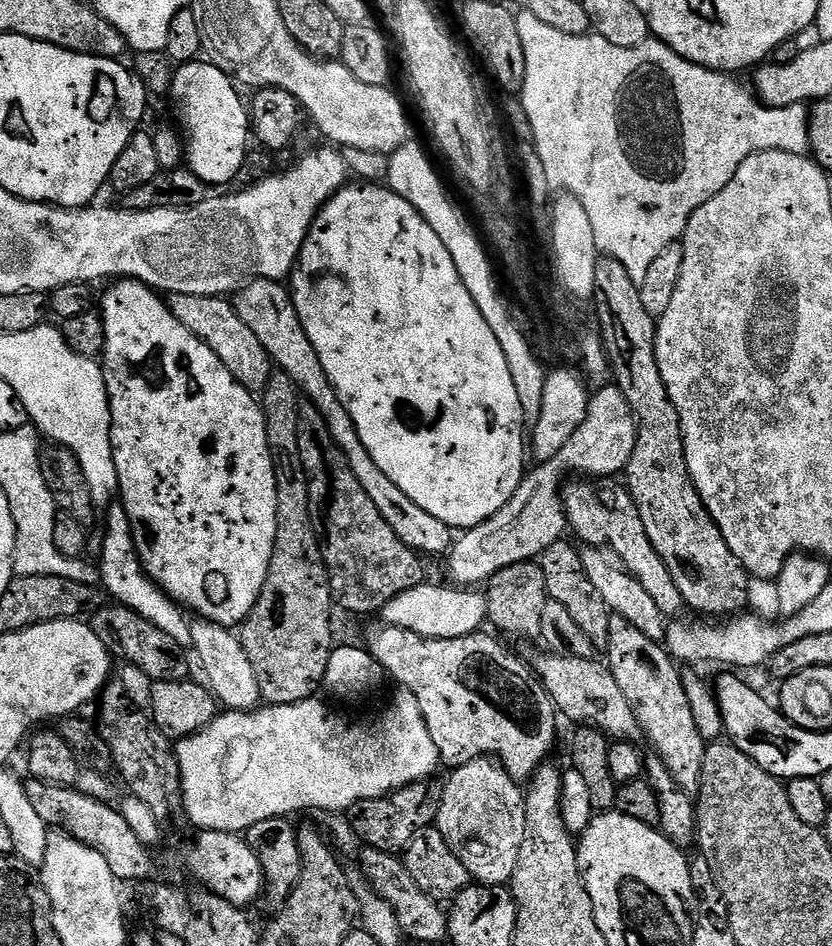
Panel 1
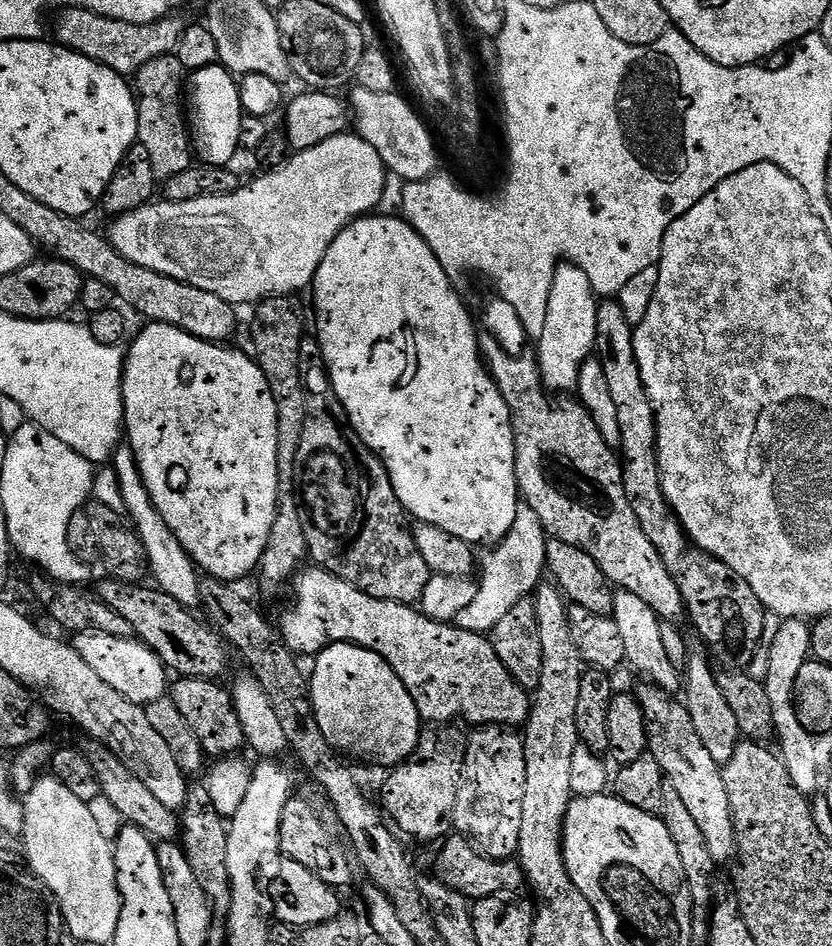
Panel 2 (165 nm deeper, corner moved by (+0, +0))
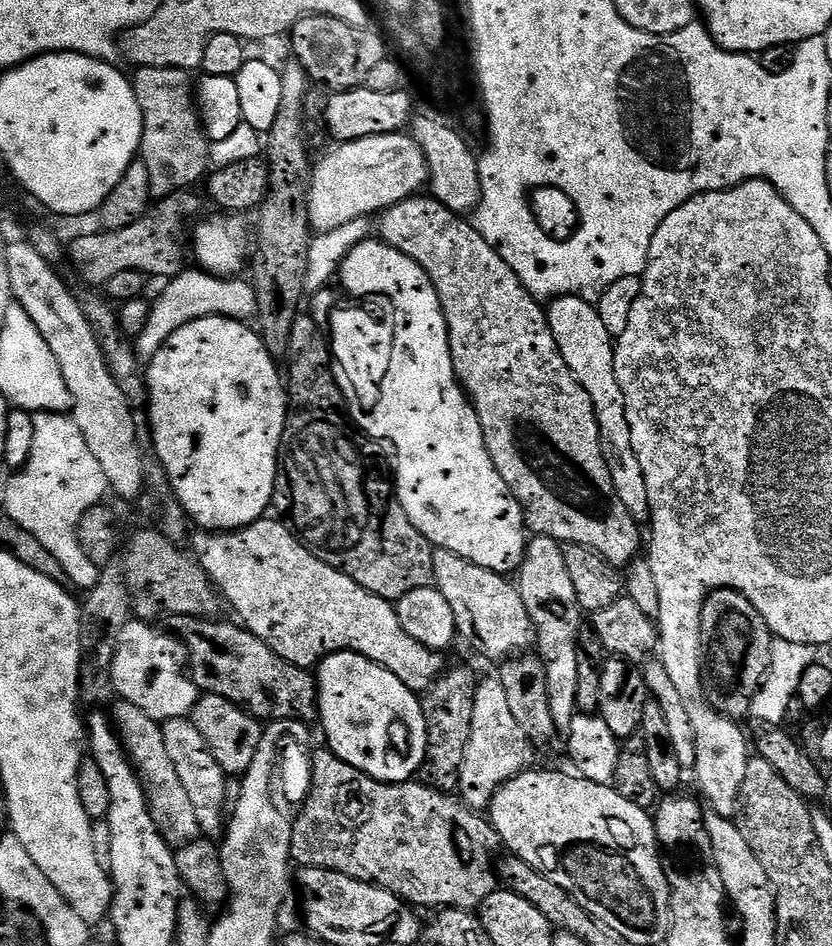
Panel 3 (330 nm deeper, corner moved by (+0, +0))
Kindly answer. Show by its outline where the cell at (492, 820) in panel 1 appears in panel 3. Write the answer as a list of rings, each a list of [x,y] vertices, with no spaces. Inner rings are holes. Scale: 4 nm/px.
[[[498,678],[481,679],[474,694],[474,722],[470,742],[466,746],[466,758],[462,758],[460,767],[460,799],[469,808],[487,809],[497,790],[529,767],[528,748],[530,749],[528,735],[514,719],[514,713],[506,699],[506,690],[502,690],[502,682]]]

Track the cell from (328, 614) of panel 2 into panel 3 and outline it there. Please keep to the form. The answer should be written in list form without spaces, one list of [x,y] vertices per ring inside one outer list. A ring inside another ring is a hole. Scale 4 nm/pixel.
[[[261,518],[234,532],[200,530],[190,540],[191,555],[216,585],[227,607],[229,604],[236,611],[235,619],[259,640],[266,642],[274,654],[299,668],[311,669],[319,665],[325,656],[333,656],[336,652],[357,652],[359,656],[365,656],[370,662],[390,670],[390,674],[394,674],[398,682],[402,682],[411,692],[427,692],[440,673],[445,671],[445,657],[433,648],[422,646],[422,642],[410,638],[410,634],[402,630],[393,601],[370,594],[370,590],[358,586],[354,578],[319,560],[290,531],[287,524],[276,518],[268,519]]]

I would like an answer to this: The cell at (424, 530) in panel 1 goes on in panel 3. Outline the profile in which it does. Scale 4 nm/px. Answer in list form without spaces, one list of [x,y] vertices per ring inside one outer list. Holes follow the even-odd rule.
[[[436,548],[434,558],[434,587],[450,602],[454,610],[454,622],[459,639],[472,640],[480,652],[485,652],[495,662],[503,662],[509,656],[524,654],[533,647],[536,627],[530,614],[526,614],[526,602],[522,602],[520,589],[507,575],[486,570],[445,548]]]

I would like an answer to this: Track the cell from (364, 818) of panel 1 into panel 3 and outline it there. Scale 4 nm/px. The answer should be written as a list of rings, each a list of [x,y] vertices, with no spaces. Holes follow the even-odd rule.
[[[451,668],[441,672],[422,696],[428,731],[428,749],[424,755],[422,776],[429,785],[442,792],[452,792],[460,786],[460,767],[462,758],[466,758],[466,746],[472,733],[474,694],[478,683],[478,676],[470,669]]]

